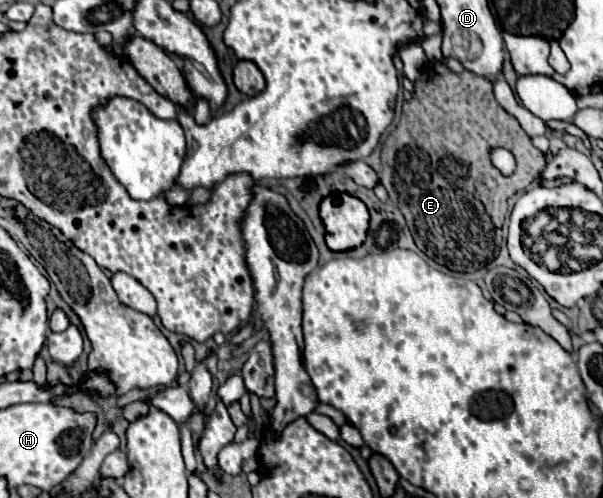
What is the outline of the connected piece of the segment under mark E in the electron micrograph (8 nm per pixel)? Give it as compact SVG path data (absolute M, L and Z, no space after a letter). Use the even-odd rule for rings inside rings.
M428 65L422 77L414 83L416 91L412 101L402 107L402 119L396 131L390 135L392 145L382 147L382 185L388 191L390 201L402 211L406 223L412 231L414 243L436 263L448 267L450 271L472 273L486 267L500 253L502 245L502 223L508 209L508 197L520 189L526 189L536 181L546 169L546 157L538 151L530 137L522 131L514 115L510 115L492 93L492 81L474 75L472 71L452 73L442 65L442 73ZM494 147L508 149L516 159L516 169L512 175L502 175L490 163L490 151Z

